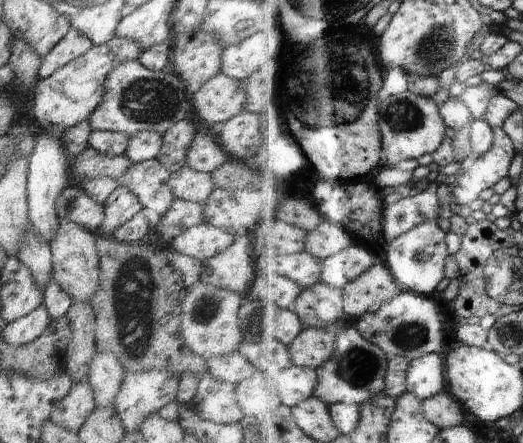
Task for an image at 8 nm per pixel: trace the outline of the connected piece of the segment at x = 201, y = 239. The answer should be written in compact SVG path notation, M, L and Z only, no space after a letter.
M202 222L173 238L172 247L176 252L202 262L224 251L235 240L235 237L235 234Z

